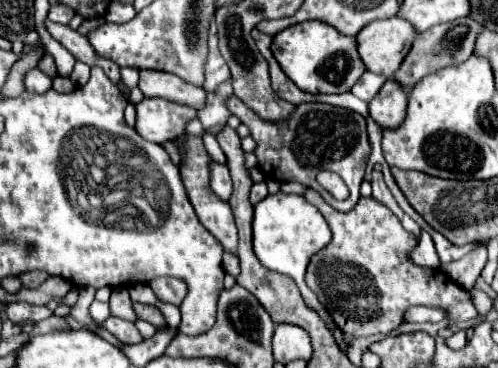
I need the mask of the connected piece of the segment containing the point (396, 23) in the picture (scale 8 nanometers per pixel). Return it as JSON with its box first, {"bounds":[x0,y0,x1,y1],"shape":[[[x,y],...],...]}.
{"bounds":[358,17,416,77],"shape":[[[402,17],[378,19],[358,33],[358,51],[368,71],[392,77],[408,55],[416,29]]]}

